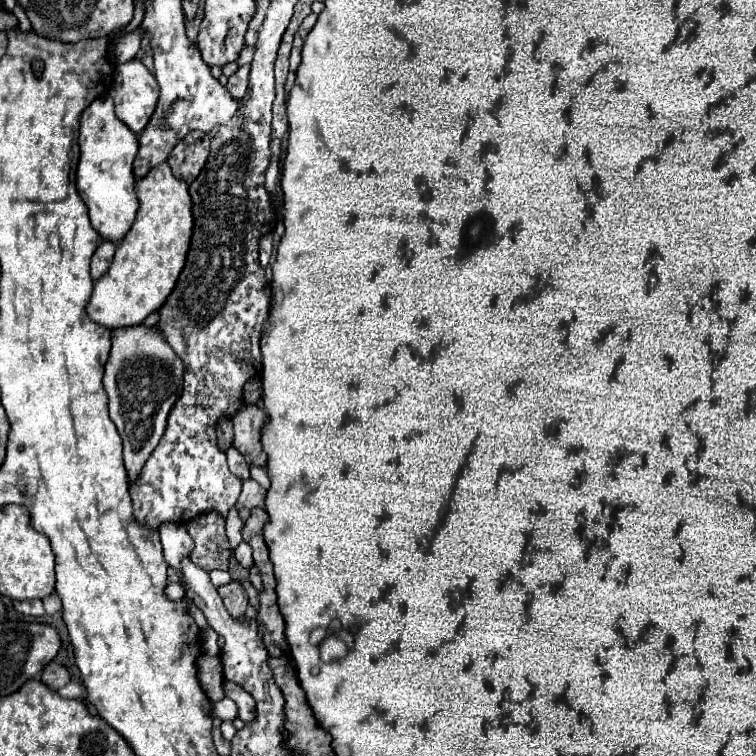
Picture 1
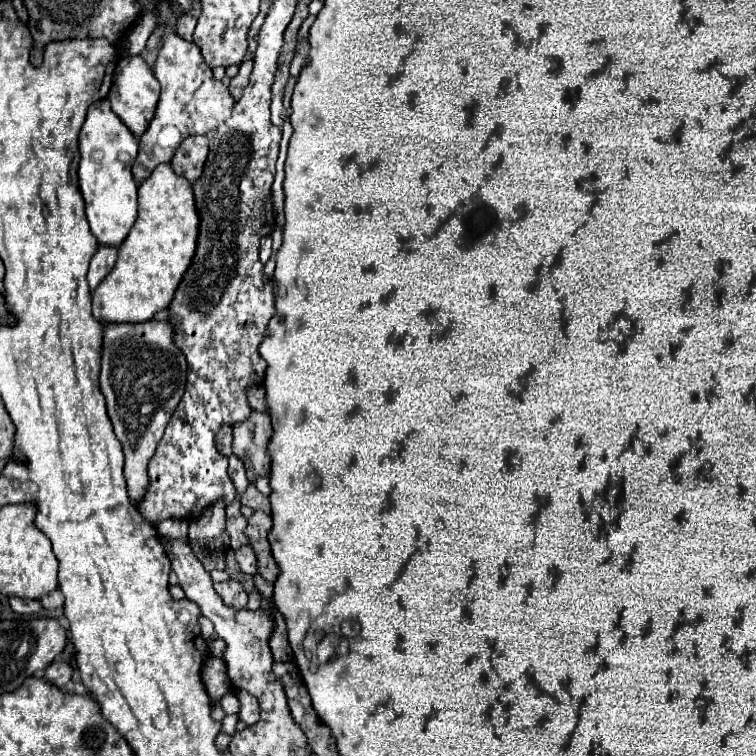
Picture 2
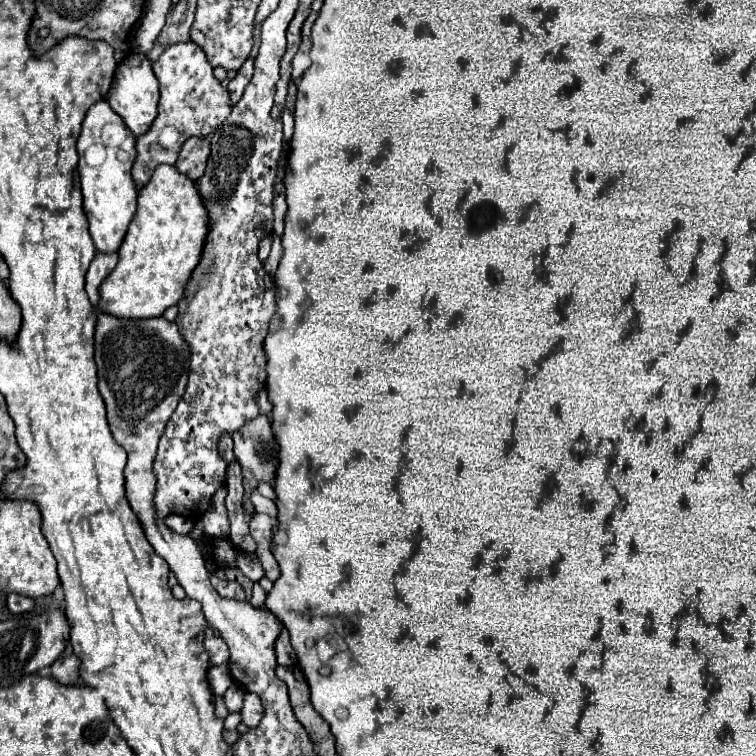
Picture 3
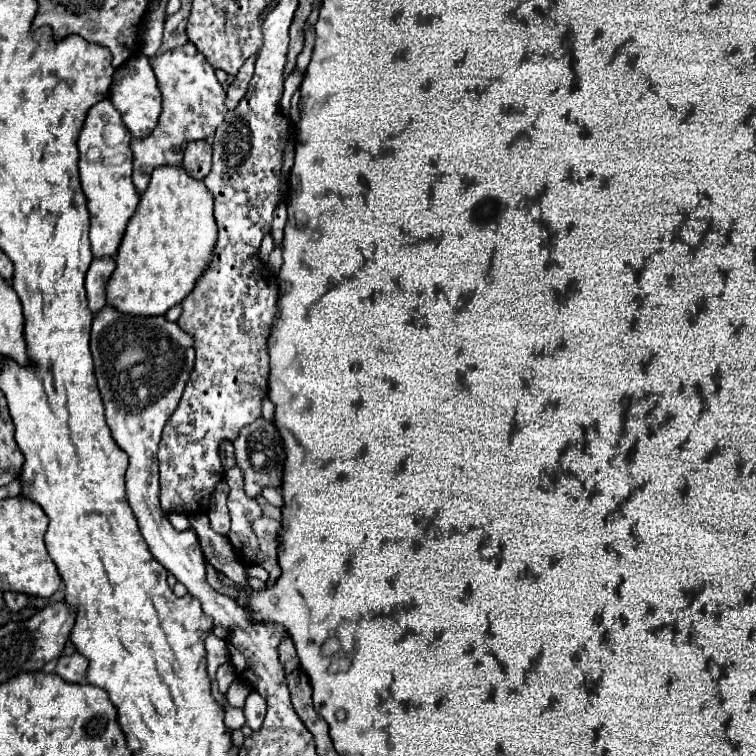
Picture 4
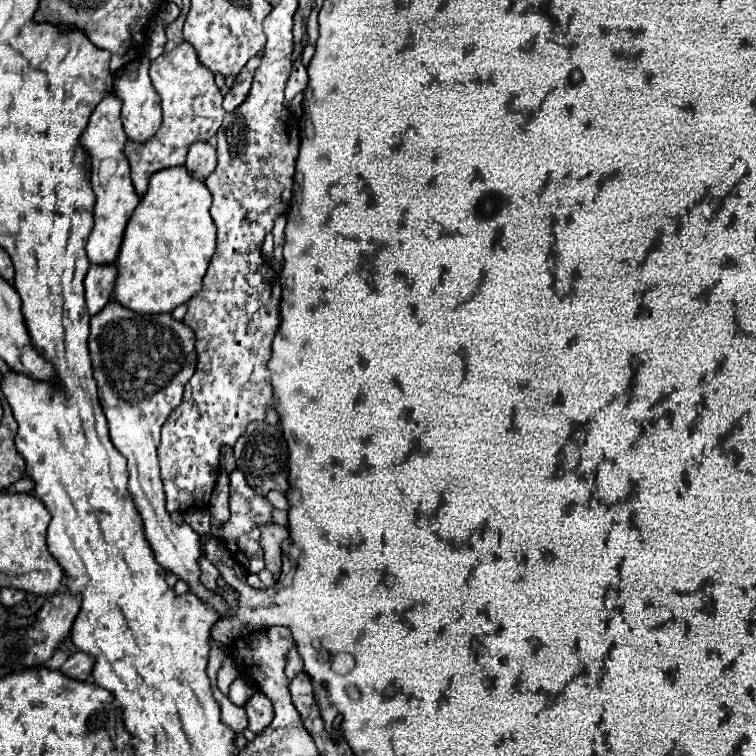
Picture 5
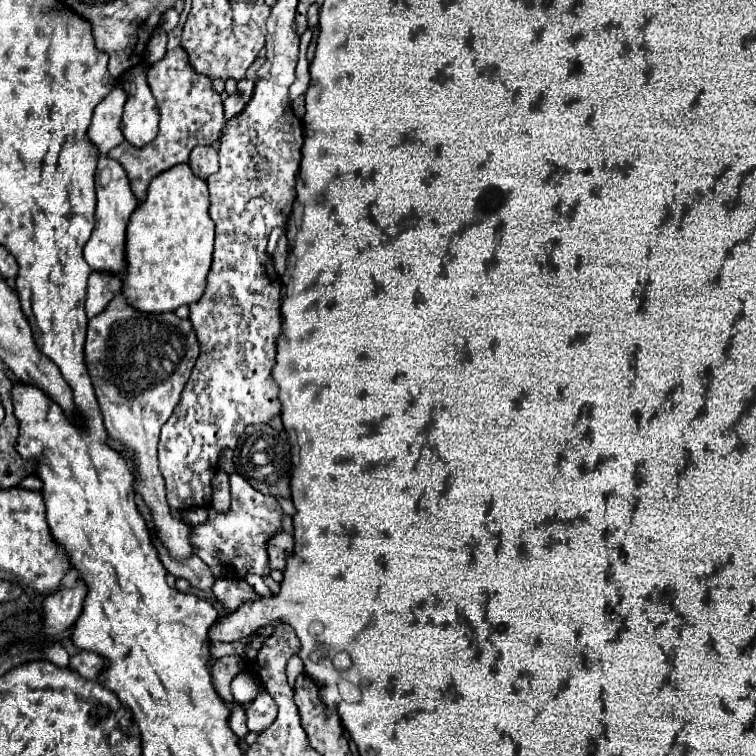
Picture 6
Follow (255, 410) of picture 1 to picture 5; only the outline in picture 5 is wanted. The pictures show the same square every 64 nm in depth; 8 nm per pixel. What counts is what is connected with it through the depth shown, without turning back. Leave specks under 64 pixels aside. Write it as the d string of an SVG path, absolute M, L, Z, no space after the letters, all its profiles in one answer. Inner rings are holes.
M266 422L248 424L246 432L234 444L234 456L236 456L238 468L246 476L248 486L254 488L256 492L262 492L262 496L270 490L278 490L278 492L288 490L288 482L286 482L286 476L288 476L288 450L286 450L286 442L282 438L282 430L278 426L270 426Z

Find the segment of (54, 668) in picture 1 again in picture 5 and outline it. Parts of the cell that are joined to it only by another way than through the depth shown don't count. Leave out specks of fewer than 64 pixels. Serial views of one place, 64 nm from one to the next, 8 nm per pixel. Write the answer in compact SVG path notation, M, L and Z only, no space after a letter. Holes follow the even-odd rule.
M76 652L72 656L68 656L68 660L60 666L60 672L74 678L74 680L80 680L80 682L86 682L90 678L90 670L92 670L92 664L94 660L84 654L84 652Z

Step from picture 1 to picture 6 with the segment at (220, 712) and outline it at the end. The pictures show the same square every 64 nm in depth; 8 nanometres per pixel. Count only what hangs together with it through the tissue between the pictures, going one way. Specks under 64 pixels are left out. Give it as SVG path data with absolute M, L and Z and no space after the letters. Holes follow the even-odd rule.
M242 670L242 672L232 680L232 696L234 696L234 702L236 702L236 704L242 704L242 706L244 706L244 704L250 704L260 690L262 690L262 688L260 688L258 678L256 678L252 672L248 672L248 670Z

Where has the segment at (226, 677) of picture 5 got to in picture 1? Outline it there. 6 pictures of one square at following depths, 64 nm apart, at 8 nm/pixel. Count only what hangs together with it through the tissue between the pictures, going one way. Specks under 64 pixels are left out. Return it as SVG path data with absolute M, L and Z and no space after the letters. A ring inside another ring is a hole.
M202 654L196 662L198 666L198 680L200 680L200 686L202 690L208 694L208 698L212 702L218 702L224 698L224 692L222 692L222 680L224 680L224 674L222 674L222 664L220 664L220 658L218 656L208 656L208 654Z

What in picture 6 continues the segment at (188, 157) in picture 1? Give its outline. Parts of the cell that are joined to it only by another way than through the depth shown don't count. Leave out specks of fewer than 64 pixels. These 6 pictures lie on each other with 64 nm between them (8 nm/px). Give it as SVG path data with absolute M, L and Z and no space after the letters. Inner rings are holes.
M196 146L190 152L190 162L188 166L192 168L192 172L206 180L210 174L214 174L218 170L218 152L212 146Z

